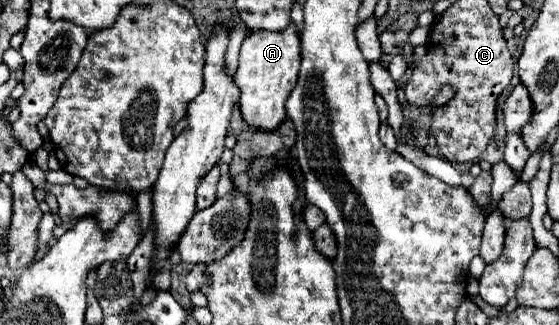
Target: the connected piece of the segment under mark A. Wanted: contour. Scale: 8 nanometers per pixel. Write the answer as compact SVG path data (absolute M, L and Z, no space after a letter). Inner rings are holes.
M294 24L284 32L254 32L244 38L240 48L240 66L234 74L234 82L240 88L238 108L248 126L272 132L286 118L286 98L294 90L300 68L300 36Z

